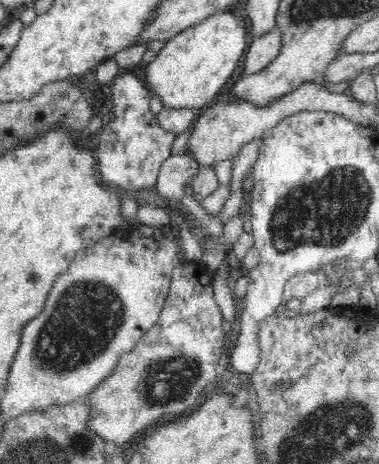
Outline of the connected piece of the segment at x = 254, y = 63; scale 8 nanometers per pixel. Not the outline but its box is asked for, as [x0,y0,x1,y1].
[245,29,282,75]

